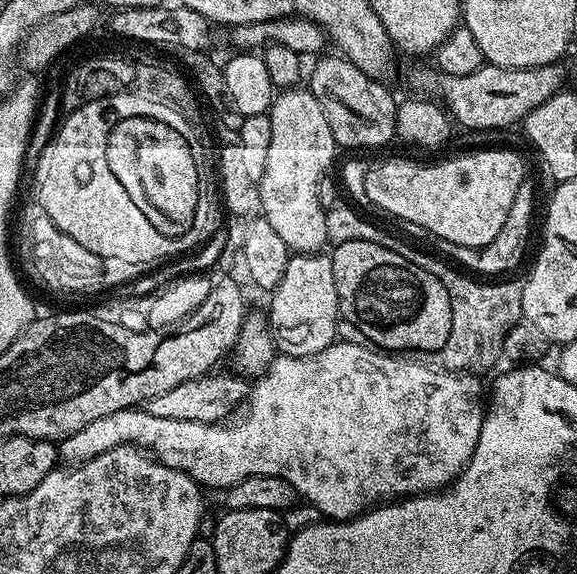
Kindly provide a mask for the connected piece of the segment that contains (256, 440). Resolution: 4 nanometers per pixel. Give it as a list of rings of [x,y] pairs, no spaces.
[[[335,341],[328,349],[308,357],[279,354],[269,369],[257,376],[244,400],[244,410],[229,421],[176,421],[172,417],[152,417],[144,409],[129,407],[91,421],[84,429],[61,440],[57,444],[61,462],[87,463],[92,457],[100,457],[100,453],[108,453],[108,449],[132,446],[142,448],[172,469],[183,471],[200,485],[211,483],[219,489],[253,475],[271,475],[288,481],[295,496],[303,495],[309,506],[320,509],[330,521],[355,519],[383,501],[425,495],[451,486],[476,449],[484,418],[483,408],[474,404],[469,385],[461,383],[458,380],[461,378],[439,373],[433,366],[401,363],[398,360],[401,358],[373,346],[342,342]]]

